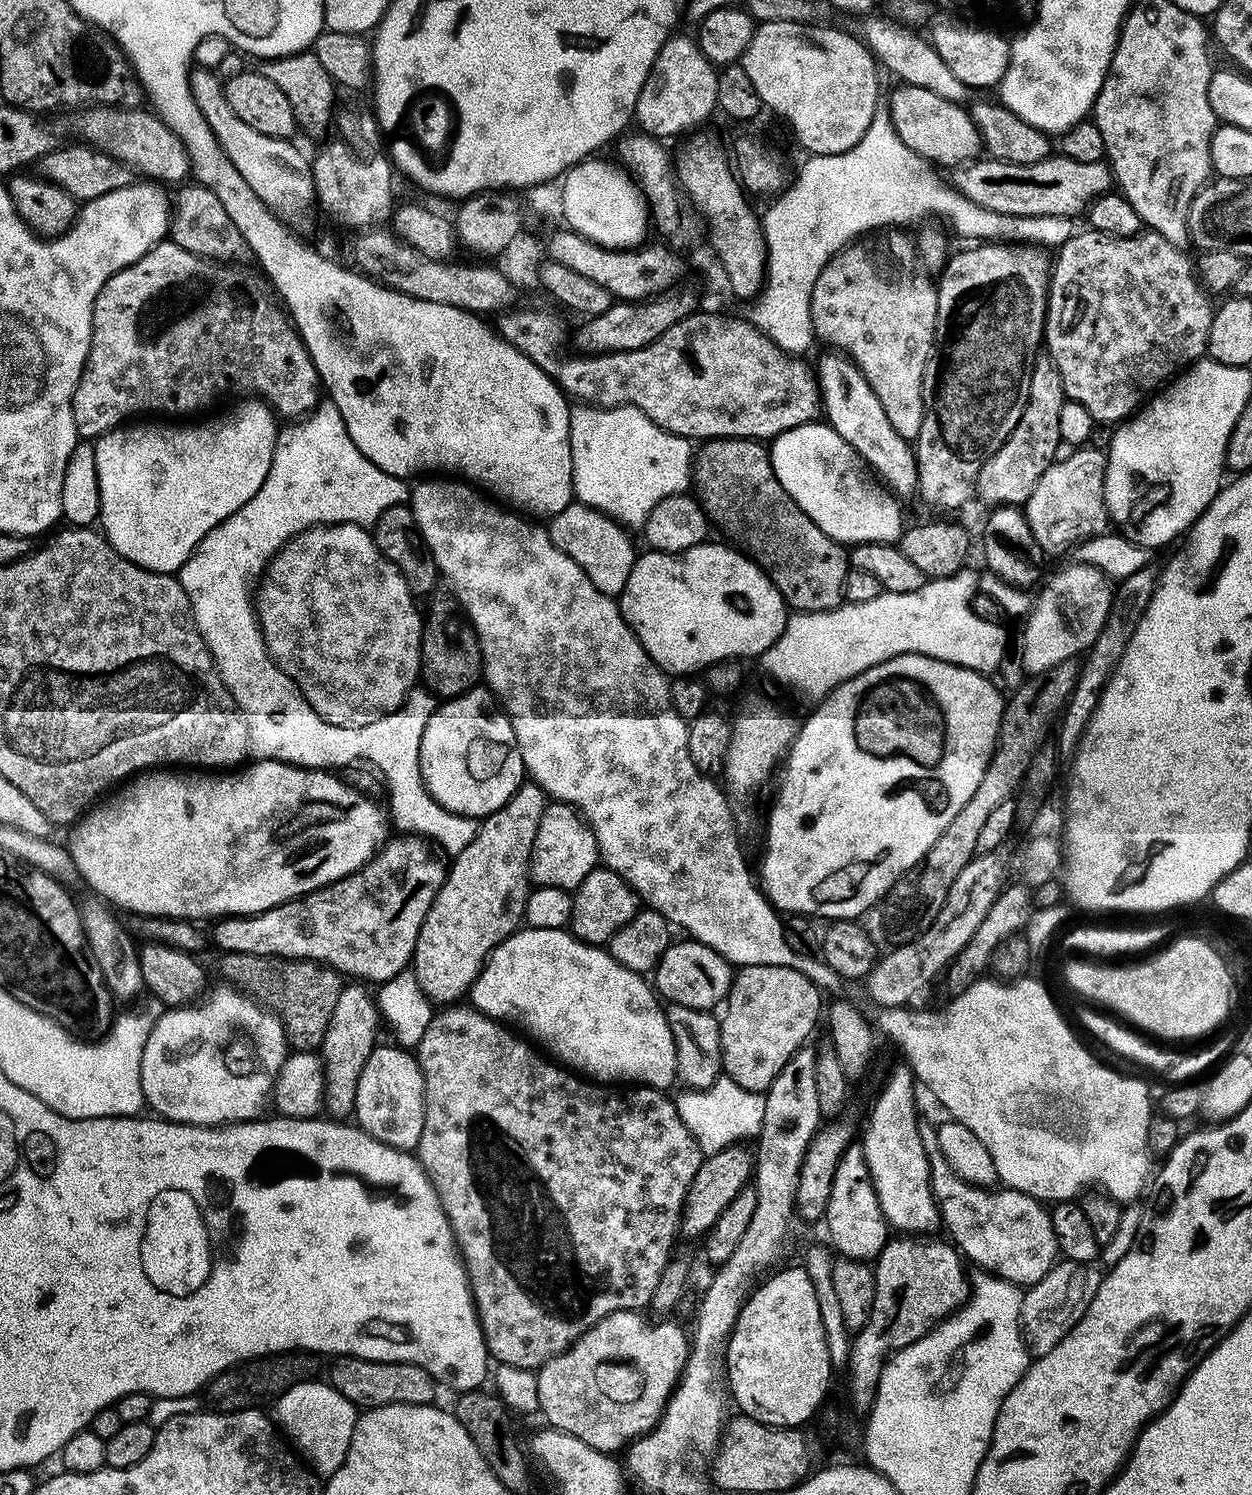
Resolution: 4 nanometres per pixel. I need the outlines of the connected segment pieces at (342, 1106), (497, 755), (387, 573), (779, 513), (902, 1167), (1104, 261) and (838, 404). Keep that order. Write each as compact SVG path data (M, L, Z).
M348 982L334 1002L334 1014L330 1014L330 1026L326 1026L326 1038L322 1045L324 1063L324 1102L327 1115L332 1118L348 1118L356 1111L358 1078L362 1078L362 1066L366 1058L378 1047L376 1035L382 1026L382 1015L373 993L367 992L360 982Z
M484 686L437 705L422 734L419 764L424 784L439 805L477 820L501 809L526 776L513 724L508 716L498 714L498 702Z
M318 524L314 528L298 533L293 540L287 540L268 561L268 567L259 577L258 587L254 592L256 620L260 624L260 632L264 635L264 644L268 647L272 660L300 687L301 694L308 699L312 709L321 718L343 728L370 726L370 722L378 722L378 718L386 718L386 714L404 705L404 699L409 692L417 687L420 680L420 647L424 622L421 609L419 612L415 603L417 604L417 601L408 588L404 575L380 553L371 531L358 524Z
M713 438L707 442L701 443L694 456L694 492L700 501L700 505L704 508L704 513L708 515L709 521L711 521L715 527L717 524L717 526L729 536L727 539L731 541L737 549L747 553L750 559L772 579L772 585L782 594L785 605L787 605L789 609L798 612L829 612L831 608L839 608L841 604L845 603L844 583L850 571L849 553L846 551L845 545L840 544L834 538L830 538L830 534L826 534L822 531L822 529L805 514L802 510L802 506L798 506L798 502L794 502L794 498L790 498L790 494L786 494L782 482L778 482L778 478L772 469L772 458L769 449L765 447L761 441L749 440L747 438Z
M907 1063L900 1065L889 1074L872 1104L872 1113L868 1116L868 1129L864 1132L862 1147L864 1160L872 1175L872 1185L878 1194L878 1202L882 1206L882 1214L889 1225L900 1234L928 1234L932 1227L938 1224L938 1209L932 1193L930 1182L930 1166L926 1158L926 1150L922 1146L922 1138L918 1134L918 1113L916 1113L916 1088L912 1069Z
M1141 230L1134 236L1111 236L1105 232L1087 231L1077 231L1055 253L1054 263L1050 268L1048 315L1044 317L1043 343L1046 345L1047 356L1054 362L1054 366L1058 370L1058 378L1062 380L1064 395L1068 400L1086 406L1093 421L1116 420L1115 422L1123 422L1133 415L1161 385L1171 381L1177 373L1195 364L1207 353L1214 304L1208 301L1211 300L1209 293L1204 291L1197 273L1194 271L1194 264L1190 256L1188 260L1189 253L1166 242L1166 238L1162 238L1162 234L1151 230Z
M835 355L822 357L820 365L815 365L814 368L816 382L820 386L822 412L827 423L832 425L832 429L859 454L865 465L897 497L905 498L911 492L913 495L917 491L918 482L913 445L891 425L878 394L866 382L860 373L860 367L852 363L847 355Z

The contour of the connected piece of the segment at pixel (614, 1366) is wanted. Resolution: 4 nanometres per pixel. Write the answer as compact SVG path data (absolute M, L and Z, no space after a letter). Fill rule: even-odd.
M625 1310L593 1324L582 1338L562 1354L550 1358L550 1362L536 1372L539 1415L545 1416L548 1419L545 1421L559 1432L574 1434L574 1438L582 1438L586 1446L594 1446L594 1450L609 1454L616 1454L619 1448L620 1451L627 1449L633 1440L648 1435L660 1421L660 1415L679 1384L680 1373L688 1361L689 1333L673 1320L667 1318L653 1322L639 1311Z

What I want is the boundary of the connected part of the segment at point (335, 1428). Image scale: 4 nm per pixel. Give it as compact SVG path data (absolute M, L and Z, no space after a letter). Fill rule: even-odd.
M309 1382L296 1384L283 1392L274 1402L270 1416L277 1429L287 1437L291 1447L303 1457L317 1477L327 1478L333 1476L338 1466L342 1466L346 1450L350 1450L350 1438L354 1438L358 1409L331 1384Z

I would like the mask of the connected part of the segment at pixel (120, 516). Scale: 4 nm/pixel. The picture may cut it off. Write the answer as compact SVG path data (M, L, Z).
M241 400L244 401L233 412L205 424L132 422L96 437L94 447L100 487L98 524L118 554L151 572L179 573L202 538L258 494L262 482L266 482L276 449L278 420L263 400Z

